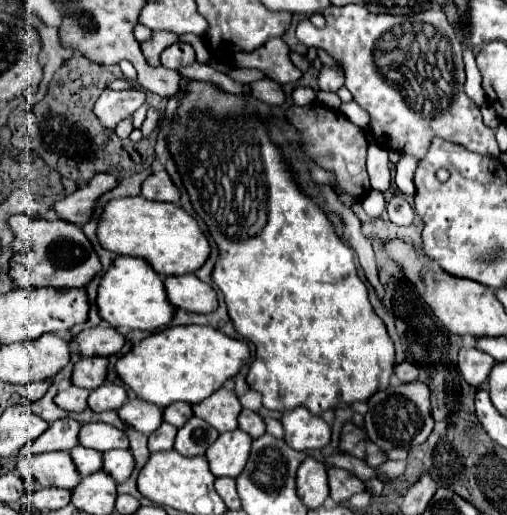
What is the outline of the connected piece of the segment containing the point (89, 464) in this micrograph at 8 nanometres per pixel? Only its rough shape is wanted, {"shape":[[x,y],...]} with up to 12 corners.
{"shape":[[75,446],[71,458],[77,472],[89,476],[103,470],[103,454]]}

